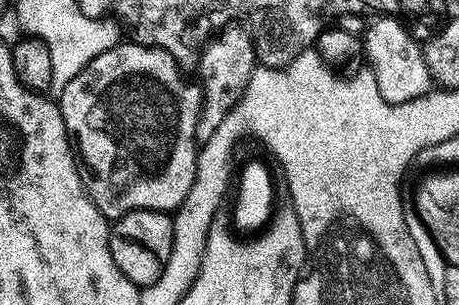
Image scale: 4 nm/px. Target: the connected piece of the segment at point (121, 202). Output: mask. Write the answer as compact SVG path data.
M121 42L98 54L62 89L58 96L64 125L69 133L88 132L92 148L100 152L101 160L92 164L92 177L87 177L87 195L106 218L119 218L139 208L155 212L175 213L194 186L198 141L196 123L200 117L202 92L195 83L187 84L180 77L177 57L146 44Z

